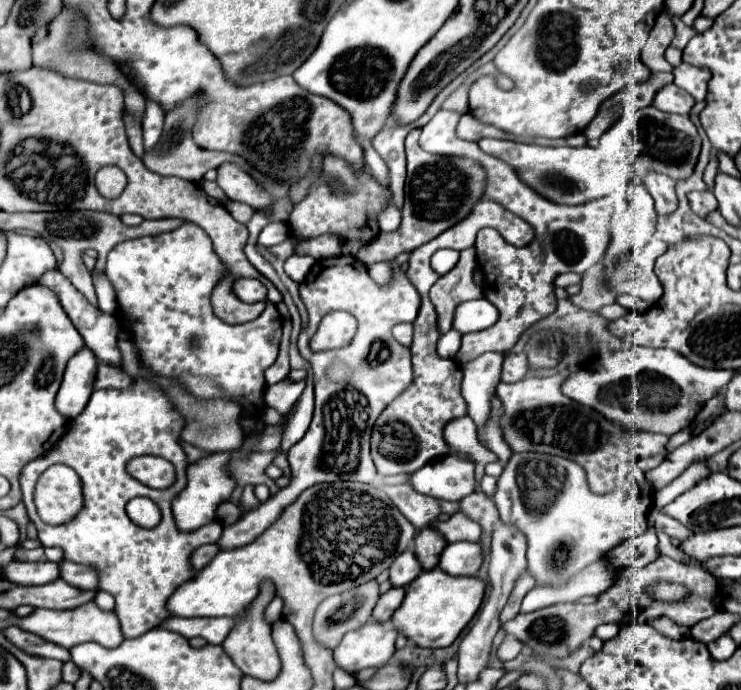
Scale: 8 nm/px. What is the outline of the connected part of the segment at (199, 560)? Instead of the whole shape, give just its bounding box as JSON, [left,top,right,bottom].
[190,545,220,571]

